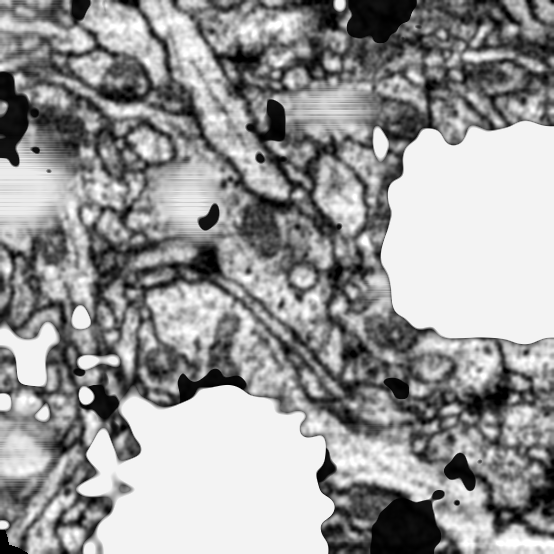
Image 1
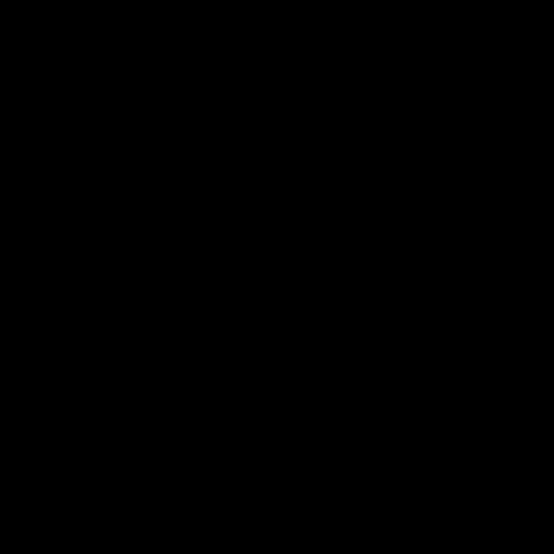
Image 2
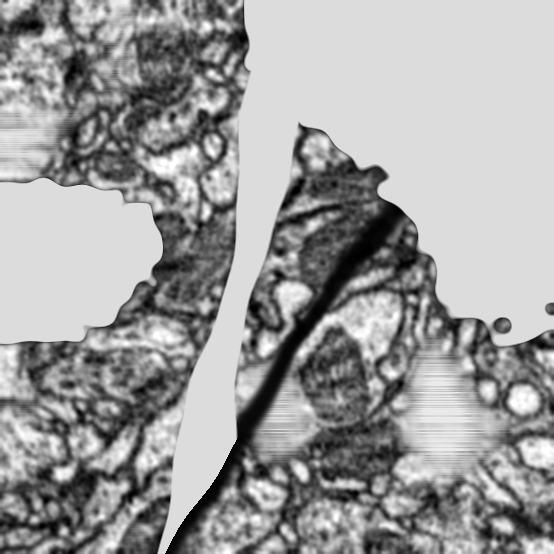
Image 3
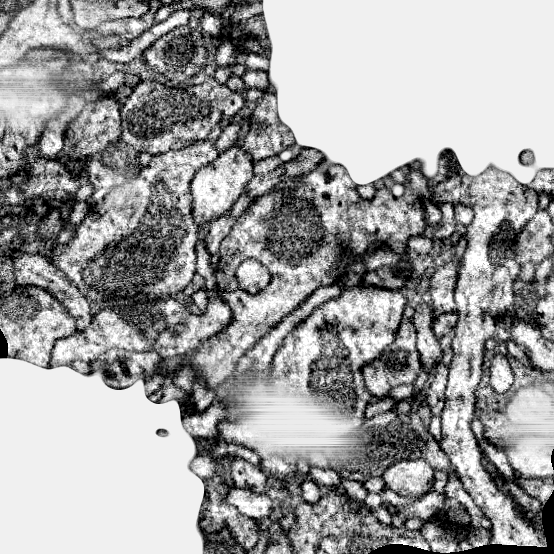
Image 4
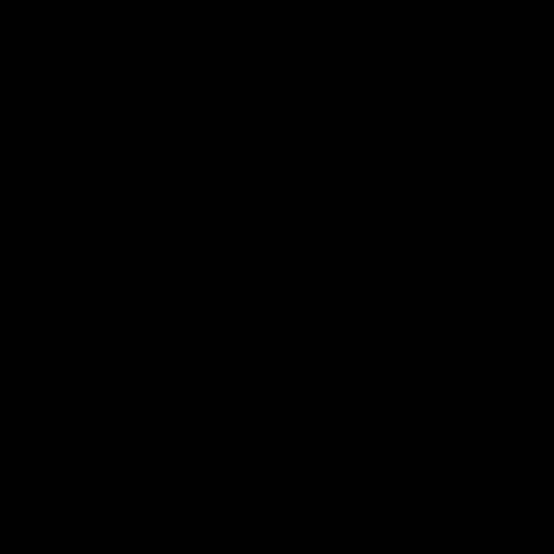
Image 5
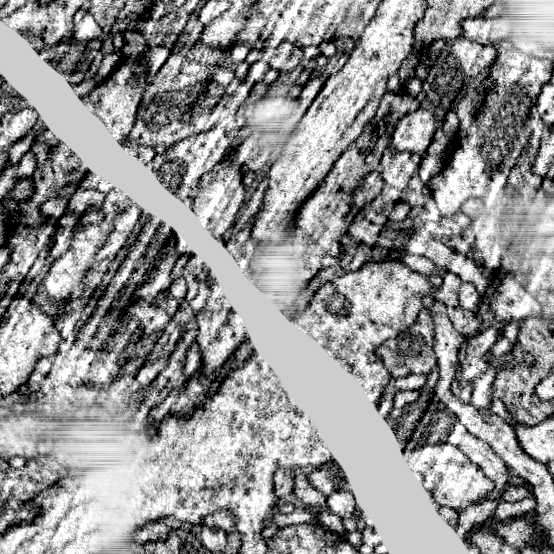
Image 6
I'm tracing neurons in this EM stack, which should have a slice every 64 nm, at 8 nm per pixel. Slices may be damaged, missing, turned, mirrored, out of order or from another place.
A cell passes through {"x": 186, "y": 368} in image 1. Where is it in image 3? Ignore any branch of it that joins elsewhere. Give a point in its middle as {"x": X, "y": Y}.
{"x": 396, "y": 365}

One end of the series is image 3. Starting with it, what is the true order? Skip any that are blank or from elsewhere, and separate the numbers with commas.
3, 4, 1, 6

